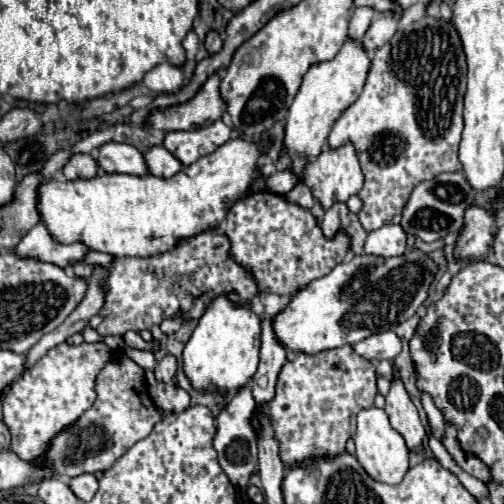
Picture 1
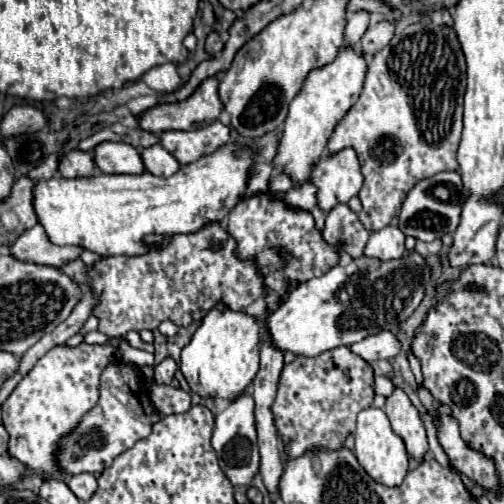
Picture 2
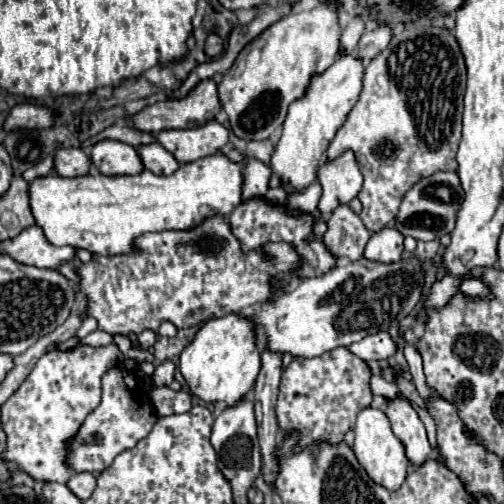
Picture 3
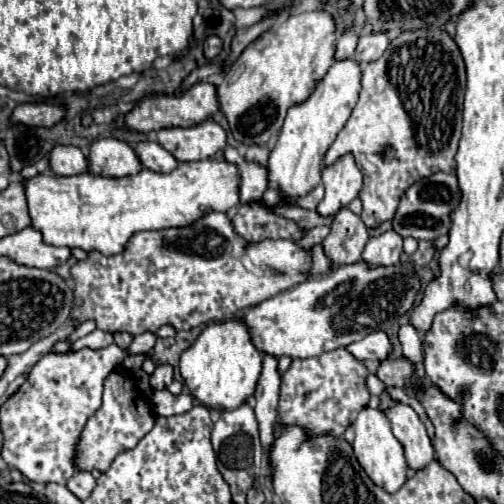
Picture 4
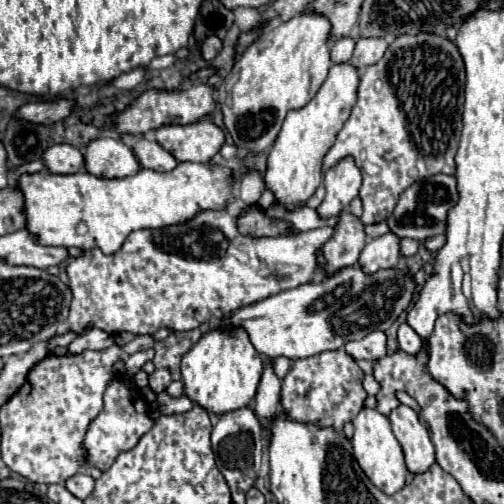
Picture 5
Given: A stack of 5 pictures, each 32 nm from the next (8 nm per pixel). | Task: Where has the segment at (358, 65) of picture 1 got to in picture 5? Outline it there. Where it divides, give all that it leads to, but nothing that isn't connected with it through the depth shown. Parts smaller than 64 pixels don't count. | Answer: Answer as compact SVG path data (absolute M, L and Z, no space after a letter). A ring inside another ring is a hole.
M350 62L332 64L324 84L318 88L314 98L306 106L288 112L282 130L274 142L274 148L268 154L268 168L264 174L266 188L274 192L276 202L284 208L292 210L296 206L302 206L320 186L324 154L334 144L336 134L340 132L350 116L352 106L356 104L358 82L360 74L356 66L352 66Z

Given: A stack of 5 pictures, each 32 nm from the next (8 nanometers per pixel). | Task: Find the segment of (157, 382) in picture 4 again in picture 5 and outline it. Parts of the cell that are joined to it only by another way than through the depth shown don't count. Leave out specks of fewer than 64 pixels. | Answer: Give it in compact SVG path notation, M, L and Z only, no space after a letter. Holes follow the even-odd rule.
M160 368L160 370L154 370L154 374L150 374L150 388L154 392L162 392L168 384L170 384L170 370L168 368Z

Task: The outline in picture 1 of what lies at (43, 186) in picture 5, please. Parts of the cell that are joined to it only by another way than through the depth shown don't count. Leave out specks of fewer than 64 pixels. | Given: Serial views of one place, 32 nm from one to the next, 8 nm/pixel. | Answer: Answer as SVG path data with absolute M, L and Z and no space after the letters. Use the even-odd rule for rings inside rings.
M234 138L216 152L184 166L172 178L98 174L92 180L48 180L40 186L38 208L50 234L62 242L84 242L92 250L112 256L150 258L178 246L178 242L200 232L222 226L228 208L250 192L250 186L262 178L258 160L266 156L272 140L250 142Z

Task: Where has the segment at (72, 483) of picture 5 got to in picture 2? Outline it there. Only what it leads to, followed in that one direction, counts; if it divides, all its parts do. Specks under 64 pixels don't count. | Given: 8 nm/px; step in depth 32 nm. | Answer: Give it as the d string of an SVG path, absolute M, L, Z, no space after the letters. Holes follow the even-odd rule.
M78 474L78 476L70 476L66 484L68 484L68 488L70 488L82 502L90 500L92 494L96 492L96 488L98 488L94 474Z

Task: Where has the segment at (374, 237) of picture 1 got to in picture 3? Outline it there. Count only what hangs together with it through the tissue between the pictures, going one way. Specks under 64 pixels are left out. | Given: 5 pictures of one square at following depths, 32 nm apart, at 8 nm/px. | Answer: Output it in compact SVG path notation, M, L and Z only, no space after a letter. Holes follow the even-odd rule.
M382 228L374 232L366 244L364 258L376 262L396 262L404 252L404 236L396 228Z

